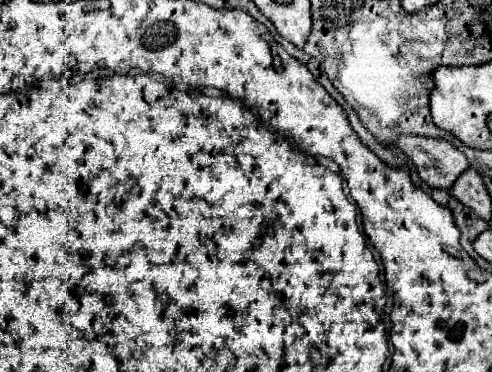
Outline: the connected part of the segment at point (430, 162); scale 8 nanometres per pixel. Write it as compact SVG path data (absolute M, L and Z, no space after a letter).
M406 135L396 141L396 147L414 161L422 181L434 189L450 189L468 169L466 155L438 137Z

